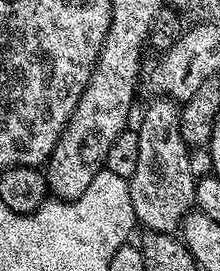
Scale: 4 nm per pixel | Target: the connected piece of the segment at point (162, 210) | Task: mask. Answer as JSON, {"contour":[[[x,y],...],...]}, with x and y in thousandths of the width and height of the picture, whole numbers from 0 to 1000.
{"contour":[[[705,362],[623,461],[632,554],[623,627],[591,657],[605,790],[673,856],[809,860],[886,749],[886,653],[864,624],[873,550],[823,509],[818,387],[773,362]]]}

